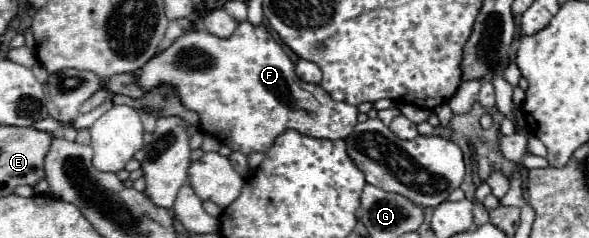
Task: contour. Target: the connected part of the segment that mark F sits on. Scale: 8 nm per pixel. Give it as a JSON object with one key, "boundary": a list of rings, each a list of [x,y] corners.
{"boundary":[[[241,22],[231,38],[217,38],[207,32],[185,32],[177,38],[163,54],[153,56],[139,74],[139,88],[145,92],[155,84],[171,84],[177,88],[181,102],[195,110],[201,116],[201,128],[215,136],[219,142],[229,146],[231,150],[251,154],[251,152],[267,152],[275,138],[293,128],[301,134],[339,140],[347,138],[357,124],[357,106],[349,106],[345,102],[333,100],[319,84],[301,82],[295,74],[295,66],[281,48],[279,42],[263,26],[253,26],[249,22]]]}

